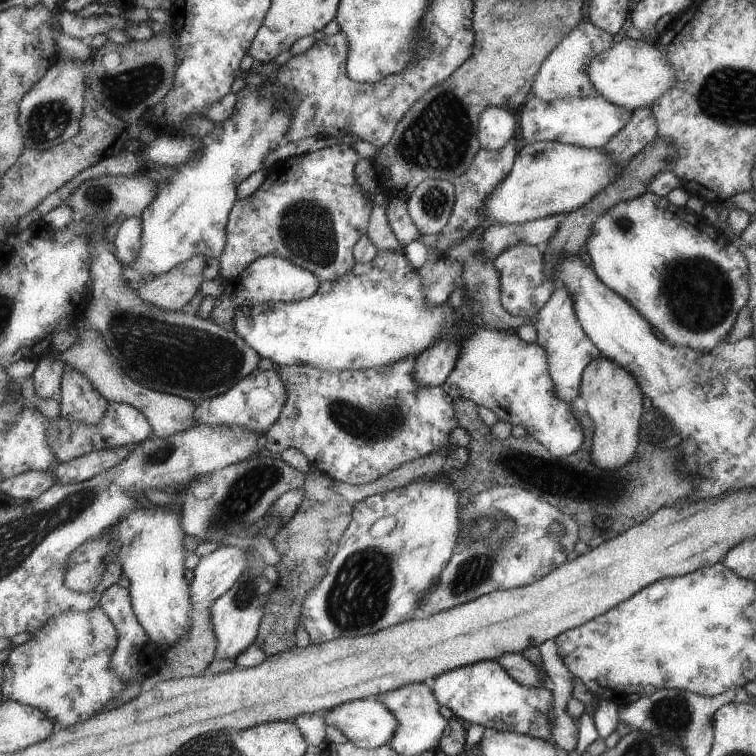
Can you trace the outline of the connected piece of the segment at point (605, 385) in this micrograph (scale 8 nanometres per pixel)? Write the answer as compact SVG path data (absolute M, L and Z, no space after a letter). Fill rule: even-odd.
M609 357L591 361L582 376L581 408L594 422L593 458L601 468L621 468L631 462L639 450L639 428L646 394L639 381L620 364Z

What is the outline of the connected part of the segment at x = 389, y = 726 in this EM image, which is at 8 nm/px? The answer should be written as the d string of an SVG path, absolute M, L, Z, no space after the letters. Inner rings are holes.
M373 697L326 711L324 719L339 729L348 741L364 749L387 745L400 726L391 710Z

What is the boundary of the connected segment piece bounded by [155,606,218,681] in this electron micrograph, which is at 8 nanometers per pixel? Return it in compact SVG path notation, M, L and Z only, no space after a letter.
M210 607L191 613L192 627L177 646L167 648L167 666L155 672L158 680L196 677L207 673L207 666L218 659L218 638L215 634Z

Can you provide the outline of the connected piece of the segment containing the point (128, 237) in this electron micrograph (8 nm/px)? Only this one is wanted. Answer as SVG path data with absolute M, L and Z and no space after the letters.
M142 217L124 218L116 226L111 243L124 266L132 265L142 251Z

